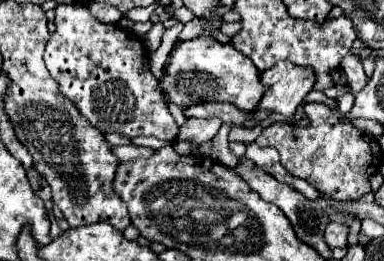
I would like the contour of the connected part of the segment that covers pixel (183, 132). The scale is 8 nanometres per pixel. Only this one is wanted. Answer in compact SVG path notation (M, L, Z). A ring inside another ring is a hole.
M190 117L186 119L186 123L180 127L178 131L178 139L180 141L188 141L188 143L204 143L210 141L218 129L220 129L220 119L212 117L212 119L198 119L198 117Z

